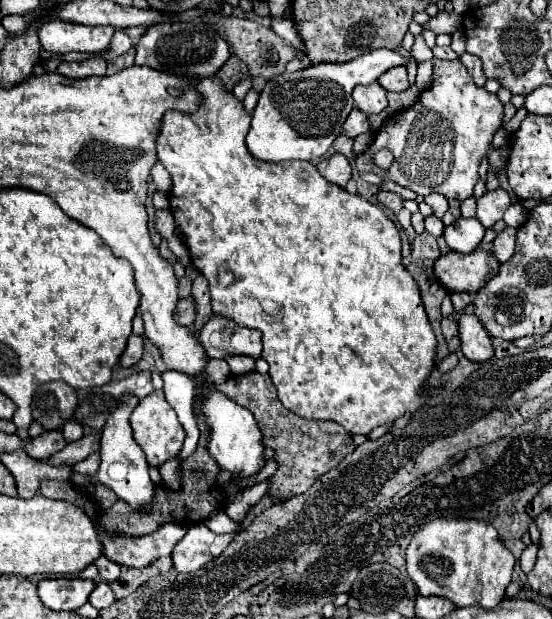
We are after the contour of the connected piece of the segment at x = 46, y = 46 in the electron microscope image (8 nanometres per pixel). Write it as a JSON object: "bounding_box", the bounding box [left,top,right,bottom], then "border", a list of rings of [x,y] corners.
{"bounding_box":[39,20,115,54],"border":[[[61,20],[43,22],[39,30],[41,48],[51,54],[83,52],[83,54],[103,54],[111,48],[115,28],[113,26],[81,26]]]}

